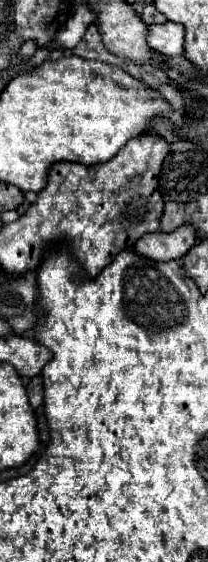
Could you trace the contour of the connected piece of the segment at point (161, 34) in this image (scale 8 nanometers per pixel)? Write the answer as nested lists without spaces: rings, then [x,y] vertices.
[[[176,22],[152,24],[148,26],[146,42],[162,56],[180,56],[184,52],[184,26]]]

